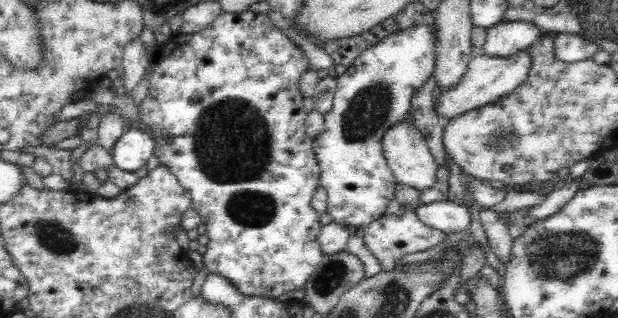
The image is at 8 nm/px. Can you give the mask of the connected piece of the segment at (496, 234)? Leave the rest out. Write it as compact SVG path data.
M481 207L480 216L490 250L505 266L509 262L514 240L508 231L506 221L499 213L487 207Z

